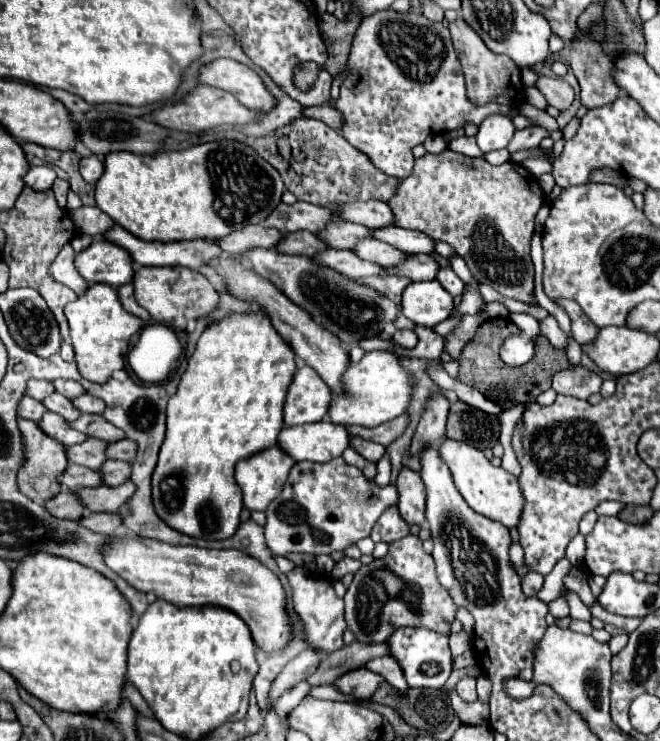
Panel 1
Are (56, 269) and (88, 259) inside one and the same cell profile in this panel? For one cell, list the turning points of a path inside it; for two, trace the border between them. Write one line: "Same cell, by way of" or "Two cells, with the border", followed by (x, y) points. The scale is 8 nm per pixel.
Two cells, with the border (76, 253), (74, 259), (75, 266), (77, 267), (77, 270), (81, 273), (81, 276), (83, 276), (83, 278), (85, 278), (85, 280), (90, 285)

